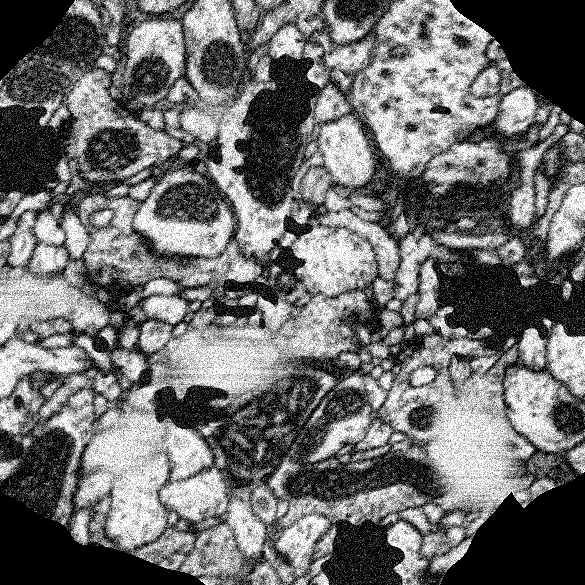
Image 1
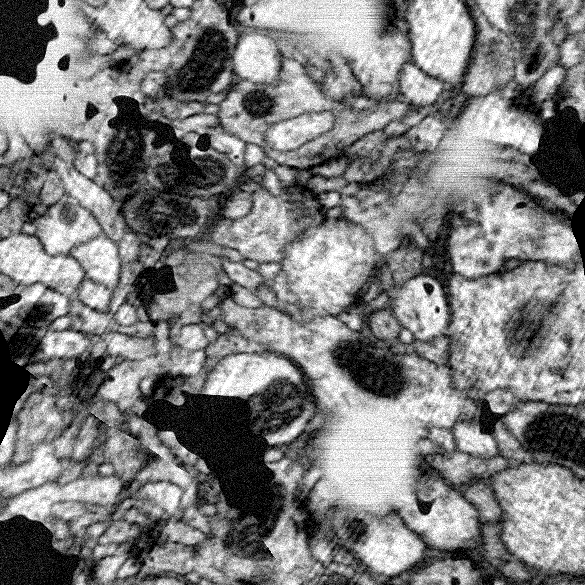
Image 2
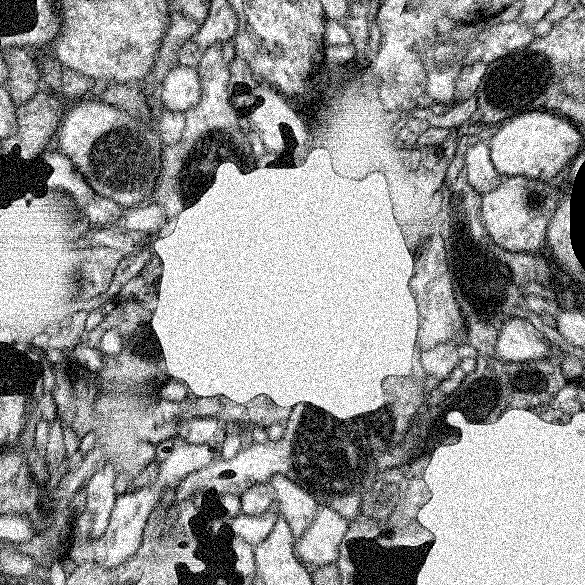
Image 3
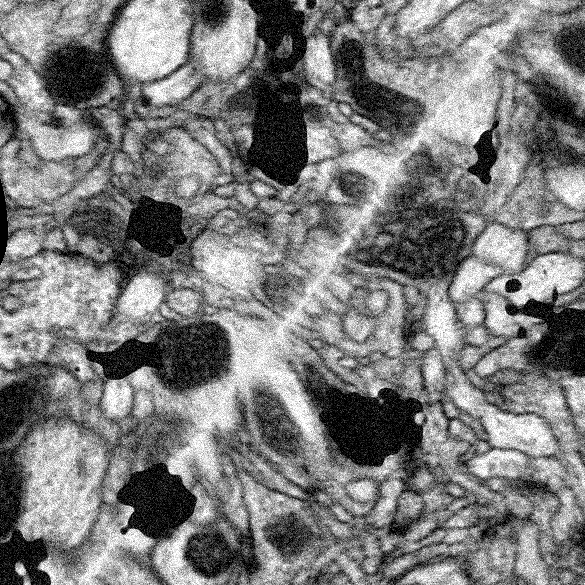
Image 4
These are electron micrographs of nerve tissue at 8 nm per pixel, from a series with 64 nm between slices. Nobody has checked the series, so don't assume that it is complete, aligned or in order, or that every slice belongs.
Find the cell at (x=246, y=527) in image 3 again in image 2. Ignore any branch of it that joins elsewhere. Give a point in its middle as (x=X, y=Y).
(x=39, y=306)

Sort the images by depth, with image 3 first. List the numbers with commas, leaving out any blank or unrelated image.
3, 4, 1, 2

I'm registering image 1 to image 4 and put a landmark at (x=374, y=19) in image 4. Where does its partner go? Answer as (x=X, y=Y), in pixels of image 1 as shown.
(x=438, y=523)

